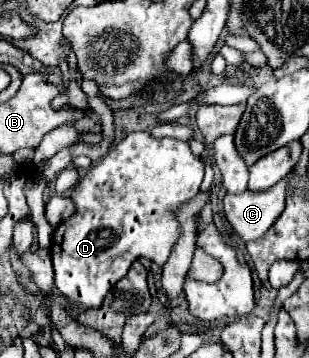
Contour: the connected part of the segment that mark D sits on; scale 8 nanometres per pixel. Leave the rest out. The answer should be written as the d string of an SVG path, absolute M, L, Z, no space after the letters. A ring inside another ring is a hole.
M133 132L129 134L123 142L119 142L101 162L97 162L81 180L75 188L71 188L69 192L69 198L73 200L75 204L75 212L69 220L61 222L55 232L53 232L53 240L51 240L51 258L53 258L53 266L55 266L55 288L67 296L69 300L75 300L87 308L97 308L101 306L105 294L113 288L115 282L119 282L131 268L131 262L137 260L137 258L149 258L151 262L155 264L165 264L165 260L169 258L171 250L173 250L173 242L177 242L177 234L181 234L181 222L177 222L177 210L183 206L183 202L189 202L197 196L199 192L199 186L201 186L201 180L203 180L203 162L193 156L193 152L189 150L189 144L187 142L181 142L181 140L175 140L175 138L151 138L147 132Z

